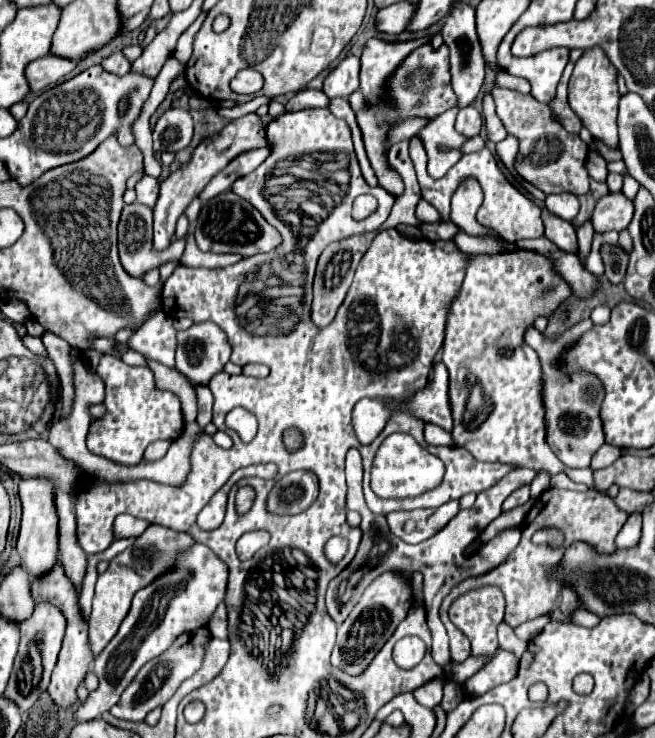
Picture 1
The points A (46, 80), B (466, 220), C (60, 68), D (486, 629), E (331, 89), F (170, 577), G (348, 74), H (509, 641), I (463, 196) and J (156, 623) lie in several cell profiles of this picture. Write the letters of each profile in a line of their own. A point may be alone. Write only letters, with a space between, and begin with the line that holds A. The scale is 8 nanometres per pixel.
A C
B I
D
E G
F J
H

